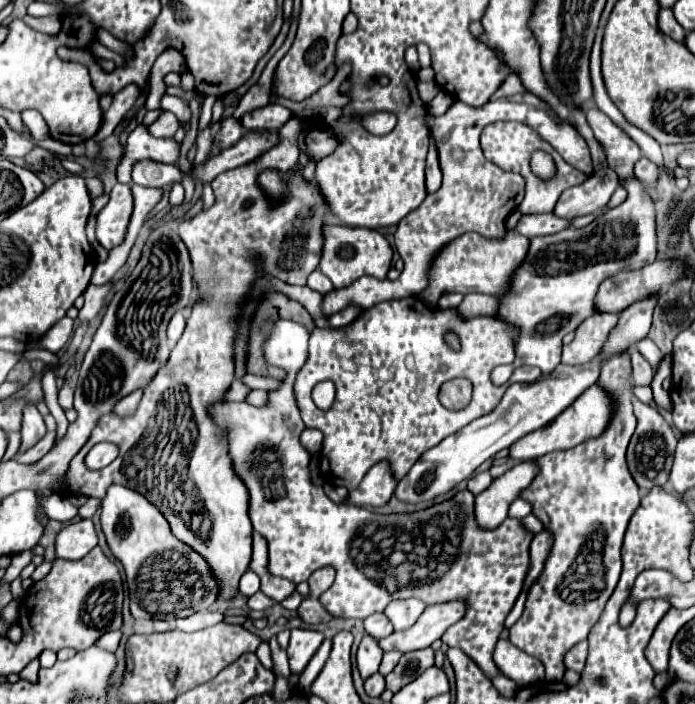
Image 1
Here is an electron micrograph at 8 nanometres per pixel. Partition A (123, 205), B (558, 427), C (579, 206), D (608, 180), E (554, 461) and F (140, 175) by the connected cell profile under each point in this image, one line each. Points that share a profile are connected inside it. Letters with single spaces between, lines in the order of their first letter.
A
B
C D
E
F

